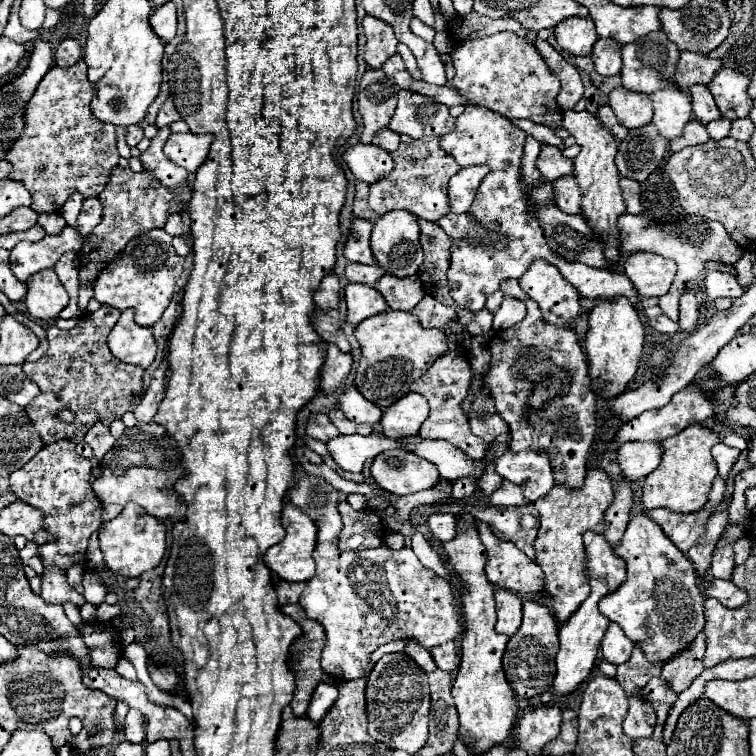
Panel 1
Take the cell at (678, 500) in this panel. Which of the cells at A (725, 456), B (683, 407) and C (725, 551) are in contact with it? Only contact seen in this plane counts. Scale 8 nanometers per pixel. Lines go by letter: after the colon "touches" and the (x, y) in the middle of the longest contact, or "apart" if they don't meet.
A: touches (713, 457)
B: touches (683, 430)
C: apart

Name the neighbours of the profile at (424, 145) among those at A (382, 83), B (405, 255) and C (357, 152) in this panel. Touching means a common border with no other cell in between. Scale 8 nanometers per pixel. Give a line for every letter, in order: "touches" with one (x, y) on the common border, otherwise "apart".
A: apart
B: touches (399, 209)
C: touches (388, 173)

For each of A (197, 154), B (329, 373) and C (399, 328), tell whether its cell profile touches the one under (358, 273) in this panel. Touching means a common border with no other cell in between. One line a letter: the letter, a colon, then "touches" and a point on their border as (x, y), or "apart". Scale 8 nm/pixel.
A: apart
B: apart
C: apart

